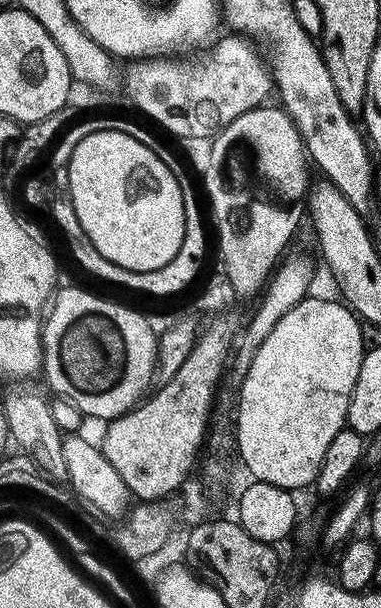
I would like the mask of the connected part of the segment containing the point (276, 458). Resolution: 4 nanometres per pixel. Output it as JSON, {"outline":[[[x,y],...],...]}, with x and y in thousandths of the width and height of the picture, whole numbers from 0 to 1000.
{"outline":[[[822,487],[795,488],[766,508],[743,520],[722,539],[703,549],[693,566],[661,586],[661,605],[651,605],[651,618],[635,633],[635,643],[625,646],[625,684],[619,689],[619,712],[625,715],[625,753],[640,765],[656,771],[656,786],[680,793],[732,799],[759,809],[780,809],[790,799],[814,799],[827,791],[835,773],[843,770],[843,760],[850,757],[861,730],[871,729],[882,714],[908,701],[908,679],[913,664],[924,651],[924,638],[934,632],[934,612],[945,612],[950,584],[955,581],[955,536],[934,521],[927,510],[895,495],[864,497],[856,490],[819,490]]]}

